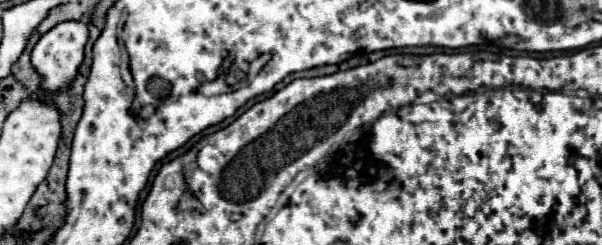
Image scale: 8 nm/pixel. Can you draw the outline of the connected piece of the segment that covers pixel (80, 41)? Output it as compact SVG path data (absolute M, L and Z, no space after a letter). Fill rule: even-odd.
M65 21L65 23L59 23L57 27L53 27L51 31L47 31L37 41L37 45L33 47L33 53L31 53L31 61L33 61L33 67L37 69L37 73L43 77L43 87L47 91L63 89L75 79L77 69L83 61L83 47L87 43L87 37L89 37L89 31L87 31L85 23Z

